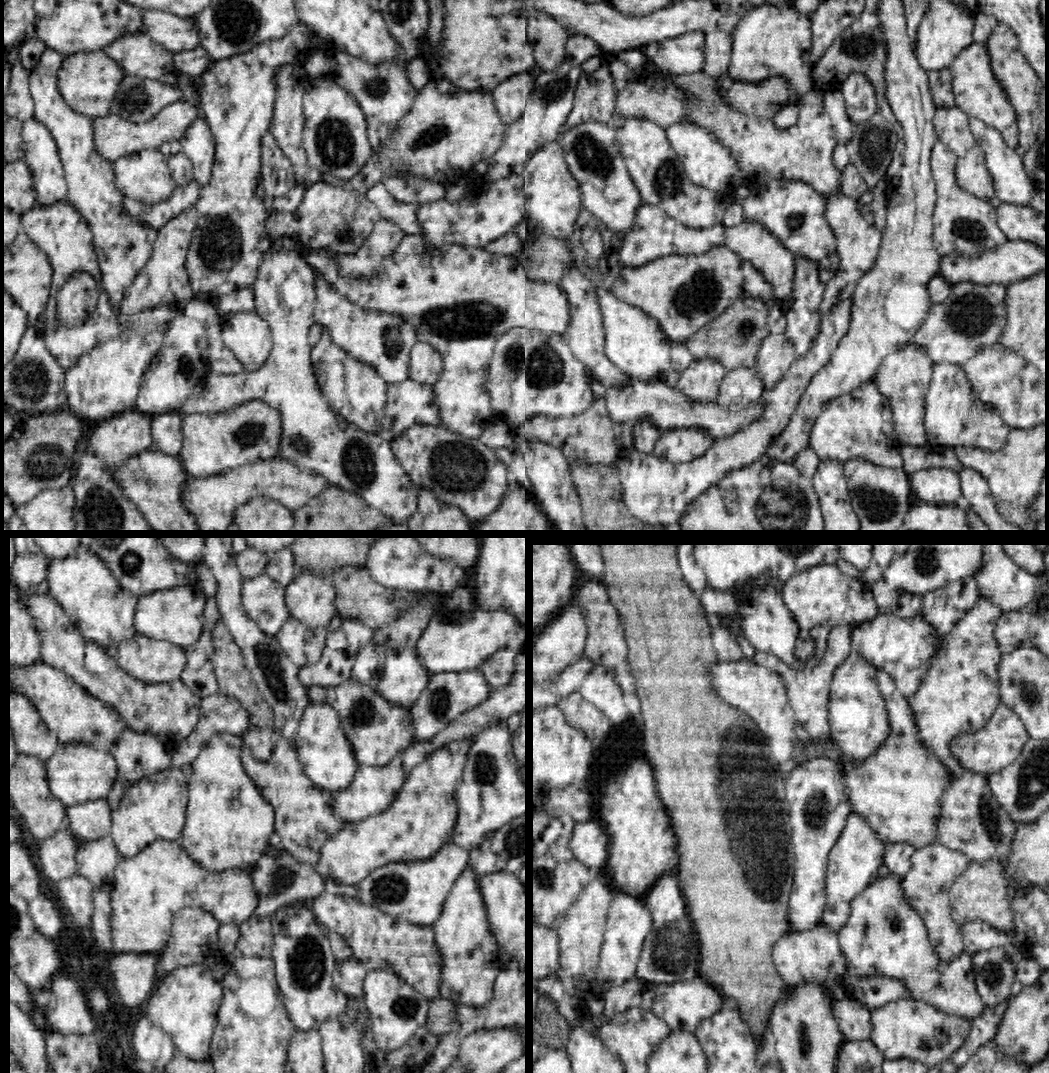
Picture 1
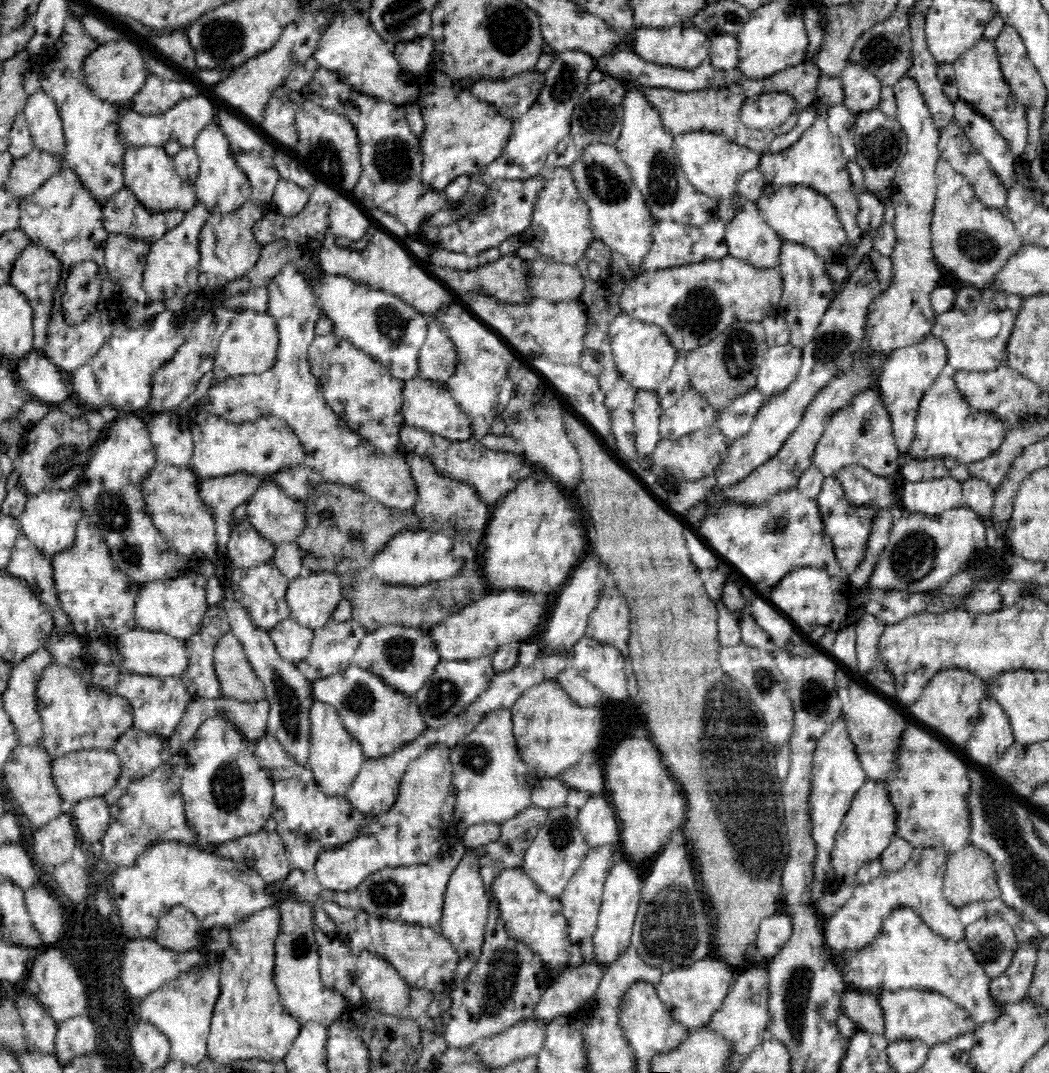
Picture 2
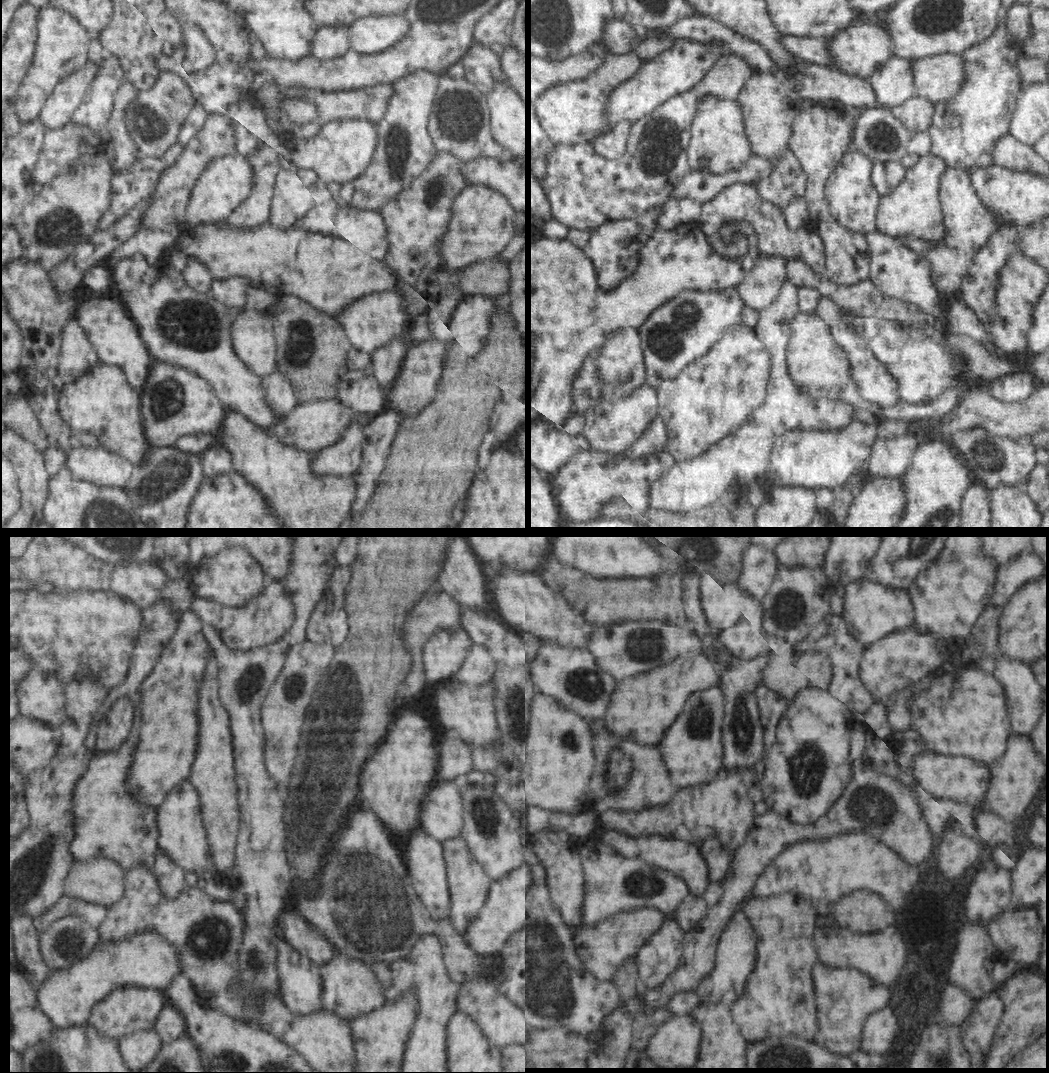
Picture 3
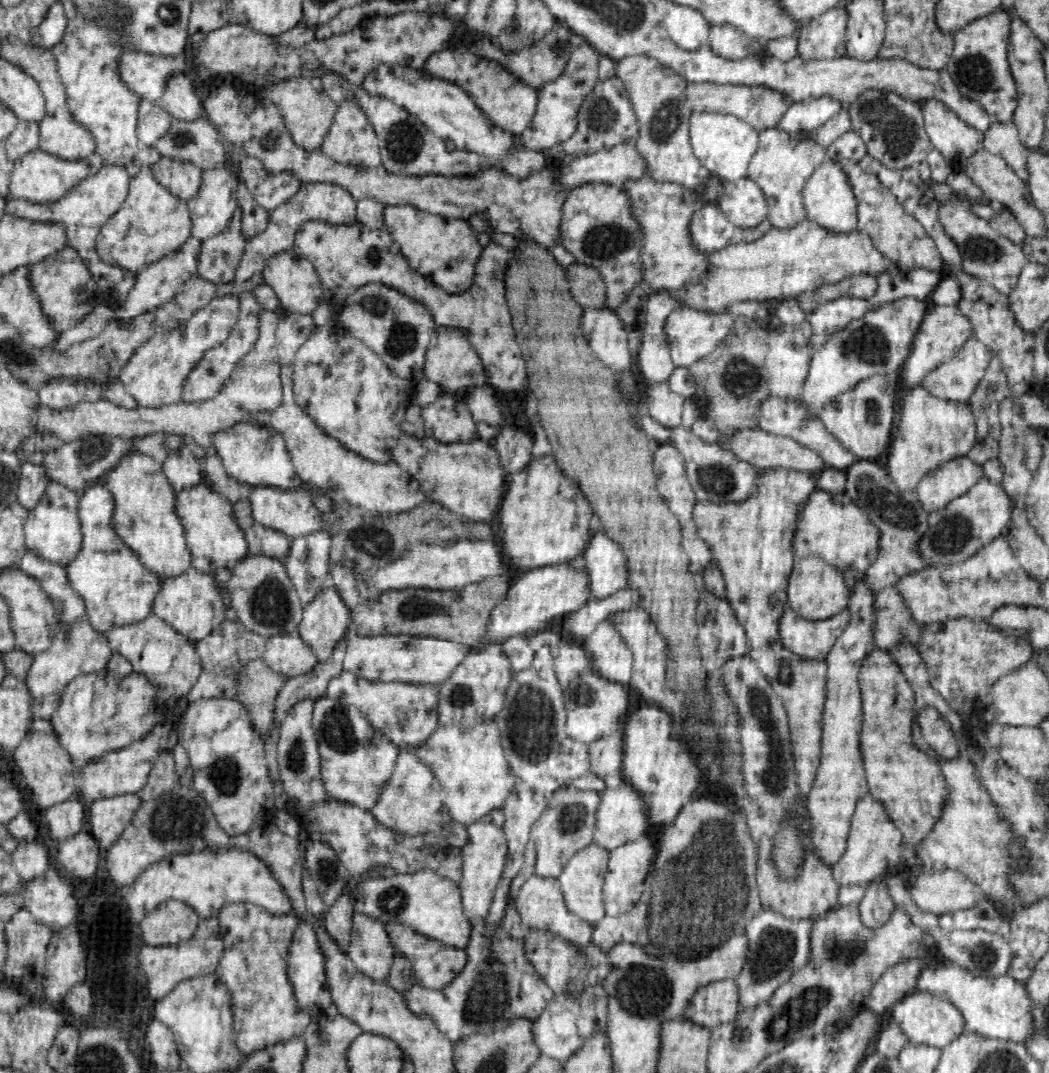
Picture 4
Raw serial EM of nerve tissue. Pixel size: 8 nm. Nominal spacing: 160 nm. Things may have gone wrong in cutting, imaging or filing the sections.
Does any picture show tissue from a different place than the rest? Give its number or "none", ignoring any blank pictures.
none

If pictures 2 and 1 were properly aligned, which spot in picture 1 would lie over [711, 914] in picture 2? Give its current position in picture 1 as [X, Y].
[714, 928]

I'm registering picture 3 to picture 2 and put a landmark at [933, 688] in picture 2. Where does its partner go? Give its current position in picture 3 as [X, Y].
[104, 663]

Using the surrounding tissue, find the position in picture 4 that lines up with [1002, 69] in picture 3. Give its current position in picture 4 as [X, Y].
[61, 70]

